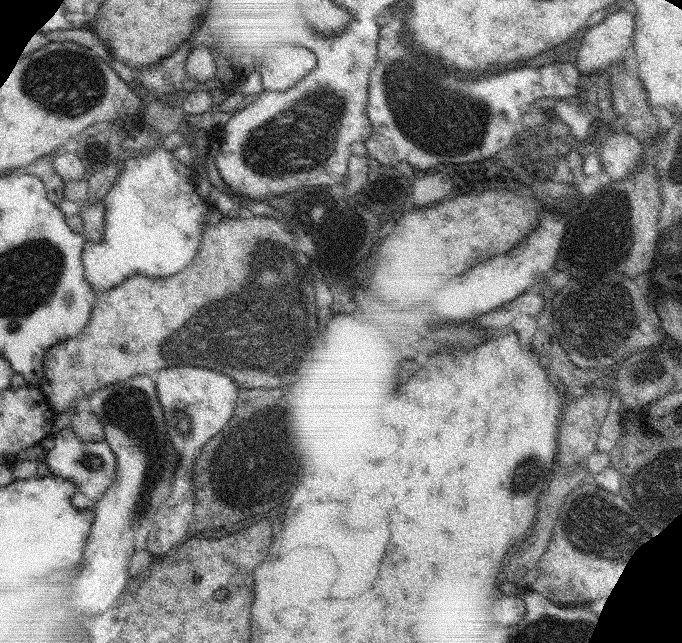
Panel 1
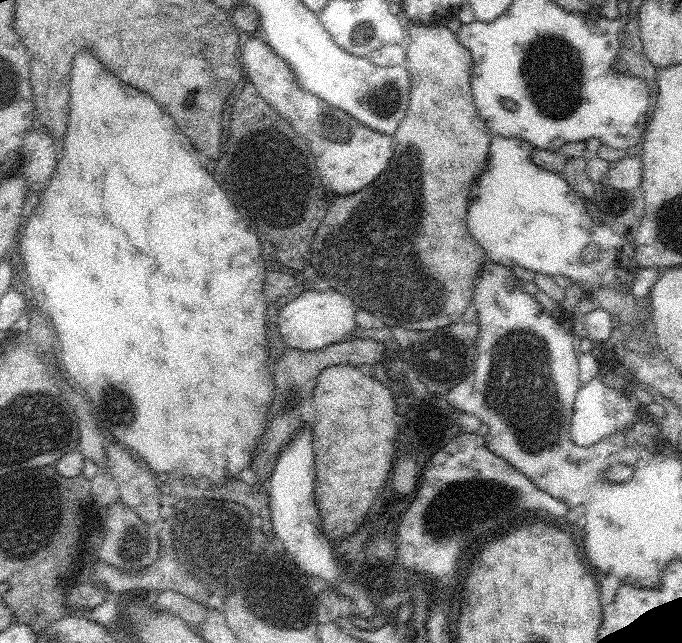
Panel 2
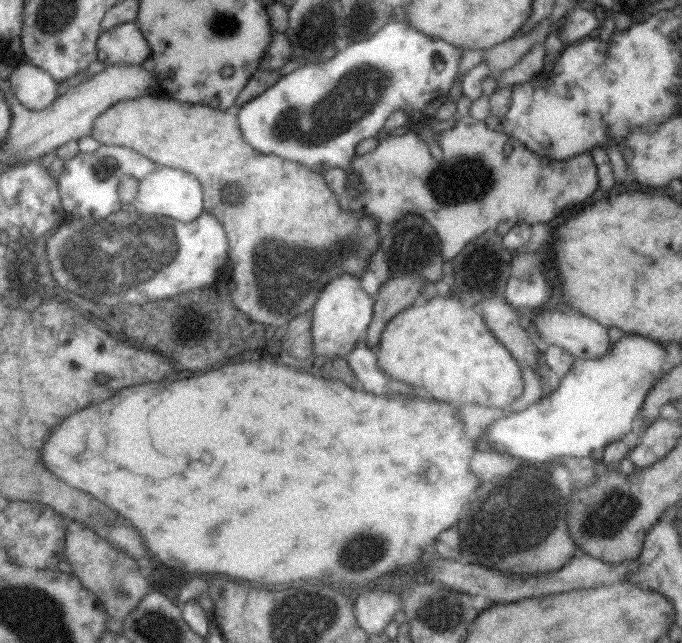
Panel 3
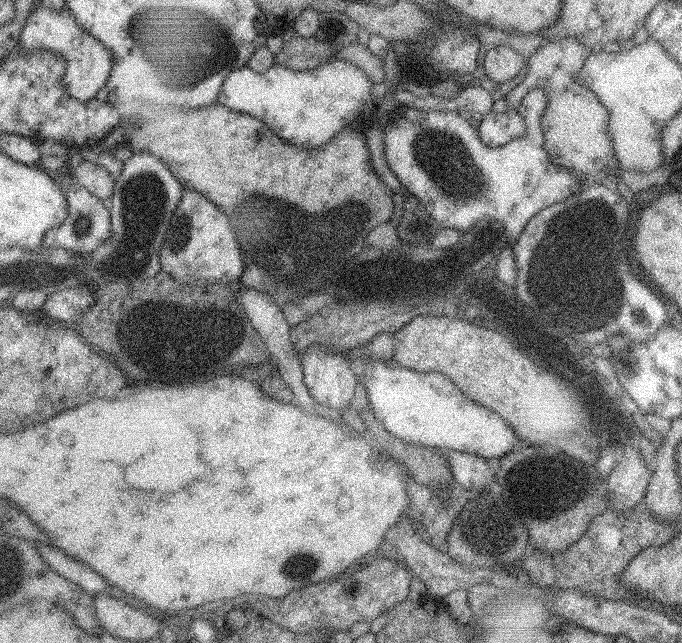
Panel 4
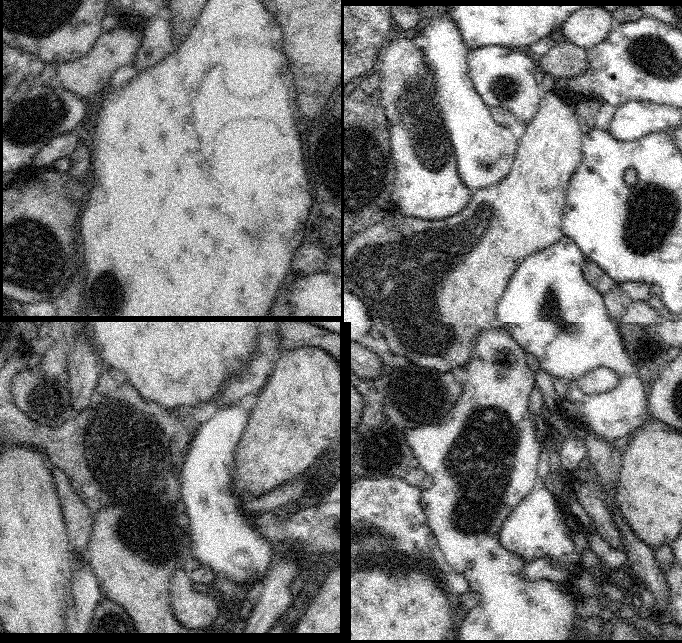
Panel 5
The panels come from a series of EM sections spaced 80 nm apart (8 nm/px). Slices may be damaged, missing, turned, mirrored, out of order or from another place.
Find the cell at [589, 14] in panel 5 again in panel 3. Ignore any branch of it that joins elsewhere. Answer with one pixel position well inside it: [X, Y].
[37, 90]

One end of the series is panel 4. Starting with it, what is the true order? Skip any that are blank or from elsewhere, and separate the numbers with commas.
4, 1, 2, 5, 3

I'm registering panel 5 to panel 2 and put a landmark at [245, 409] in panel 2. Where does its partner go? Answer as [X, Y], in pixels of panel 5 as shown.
[213, 341]

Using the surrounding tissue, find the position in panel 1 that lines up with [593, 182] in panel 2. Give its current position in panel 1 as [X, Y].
[87, 185]

